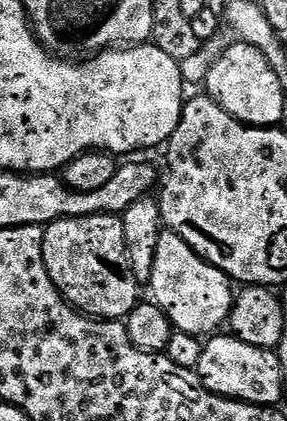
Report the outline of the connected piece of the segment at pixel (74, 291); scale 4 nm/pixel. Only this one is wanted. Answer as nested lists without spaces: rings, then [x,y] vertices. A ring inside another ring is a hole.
[[[79,216],[47,225],[44,228],[42,258],[54,286],[73,308],[85,316],[123,321],[141,299],[142,286],[134,278],[134,270],[126,254],[126,234],[122,234],[120,216]]]

